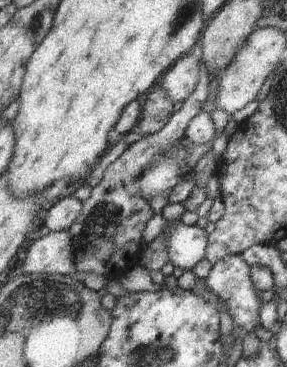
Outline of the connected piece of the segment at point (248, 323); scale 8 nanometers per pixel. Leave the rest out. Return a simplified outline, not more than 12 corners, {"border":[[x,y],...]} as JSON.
{"border":[[240,254],[212,265],[208,288],[226,301],[231,339],[262,327],[260,292]]}

